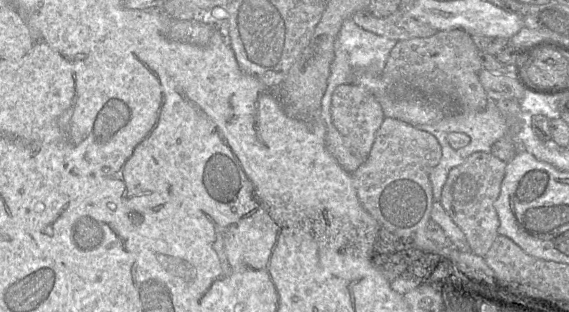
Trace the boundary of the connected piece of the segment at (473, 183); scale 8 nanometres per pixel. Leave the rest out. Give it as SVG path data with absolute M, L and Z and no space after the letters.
M475 152L449 171L442 189L440 202L443 208L463 231L471 251L481 257L499 235L499 218L494 203L500 194L506 164L491 153Z

